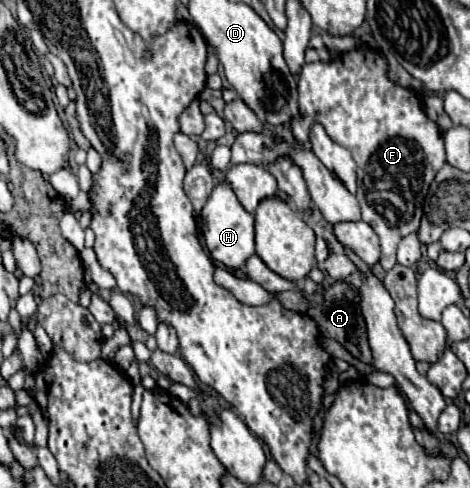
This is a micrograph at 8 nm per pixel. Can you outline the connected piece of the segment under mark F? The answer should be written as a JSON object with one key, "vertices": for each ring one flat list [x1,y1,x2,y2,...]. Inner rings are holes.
{"vertices":[[356,49,346,53,346,61,340,59,330,63,306,63,298,77,298,111,300,121,292,119,290,123,296,141,308,141,308,131,312,123,318,121,320,125,324,125,330,139,352,153,352,159,358,165,356,199,362,207,362,221,370,223,370,227,376,231,382,247,380,265,384,267,384,271,390,271,396,265,396,247,400,239,410,233,418,233,420,219,424,215,422,205,426,199,426,191,434,175,446,163,444,141,438,127,424,115,422,103,412,91,388,79,384,55,370,49]]}

